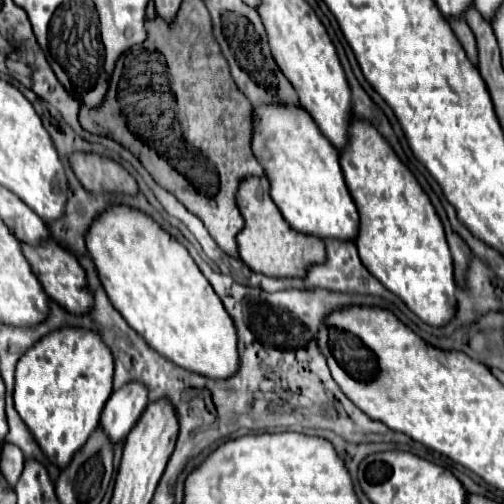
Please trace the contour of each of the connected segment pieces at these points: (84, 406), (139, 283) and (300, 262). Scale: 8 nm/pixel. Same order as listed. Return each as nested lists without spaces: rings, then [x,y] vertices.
[[[83,327],[51,331],[17,361],[15,409],[57,467],[65,467],[99,425],[103,405],[113,393],[113,367],[113,353],[101,335]]]
[[[109,205],[101,215],[97,215],[97,219],[93,219],[85,235],[85,245],[109,301],[123,315],[123,319],[145,337],[149,347],[175,365],[211,379],[227,379],[233,371],[237,371],[237,333],[233,321],[205,275],[191,259],[189,251],[165,229],[161,229],[159,223],[129,205]]]
[[[245,177],[241,181],[237,189],[237,207],[245,221],[243,229],[235,237],[237,249],[239,257],[245,259],[245,263],[249,263],[253,271],[261,271],[265,275],[301,277],[305,275],[305,267],[325,259],[325,243],[321,239],[291,229],[283,219],[281,211],[269,195],[269,183],[265,177]]]

